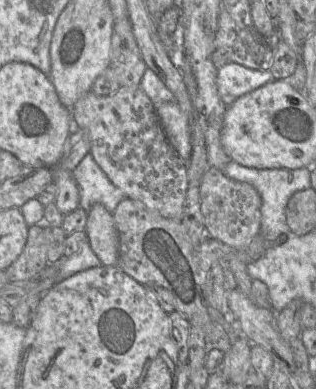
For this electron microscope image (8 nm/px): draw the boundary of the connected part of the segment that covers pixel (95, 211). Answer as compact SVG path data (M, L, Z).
M95 203L91 206L87 213L85 232L101 265L115 266L119 251L118 233L113 214L104 205Z

